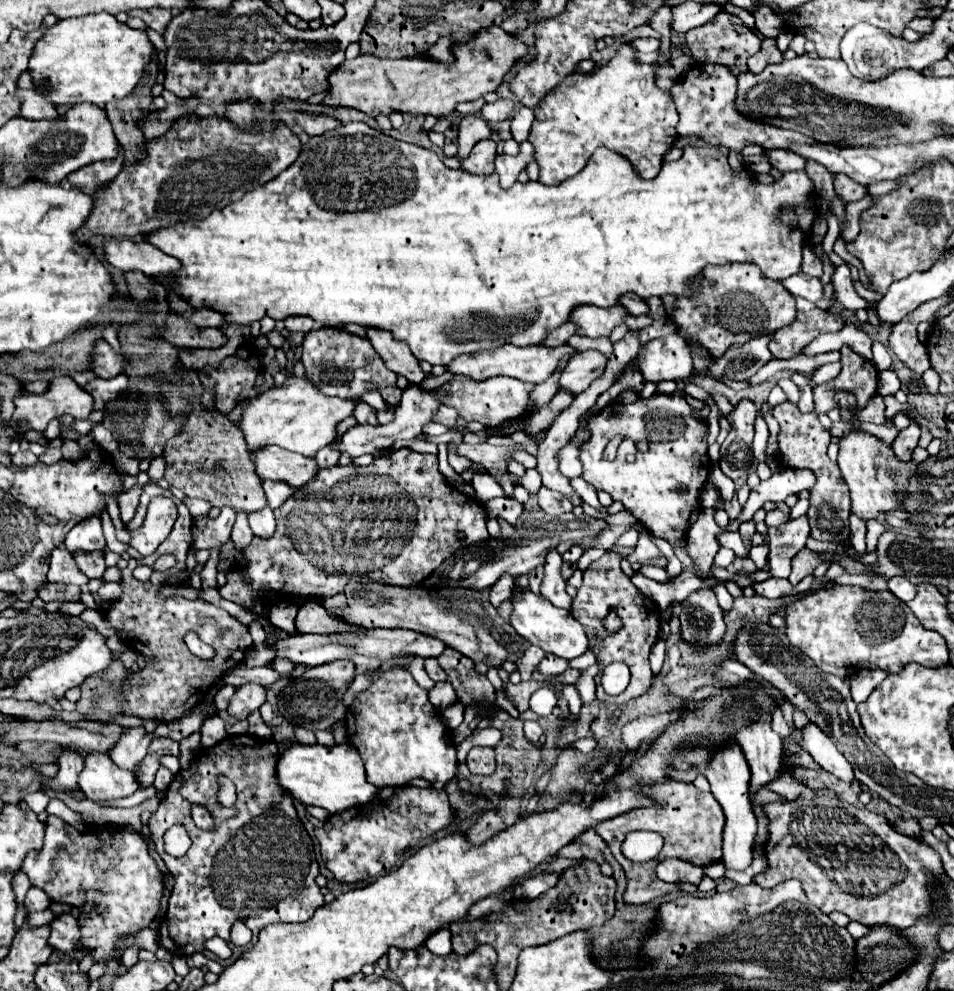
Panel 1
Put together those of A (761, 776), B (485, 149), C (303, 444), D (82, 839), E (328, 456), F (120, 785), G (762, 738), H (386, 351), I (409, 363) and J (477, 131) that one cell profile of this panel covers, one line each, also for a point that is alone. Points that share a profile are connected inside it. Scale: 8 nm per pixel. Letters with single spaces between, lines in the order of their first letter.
A G
B
C
D
E
F
H I
J

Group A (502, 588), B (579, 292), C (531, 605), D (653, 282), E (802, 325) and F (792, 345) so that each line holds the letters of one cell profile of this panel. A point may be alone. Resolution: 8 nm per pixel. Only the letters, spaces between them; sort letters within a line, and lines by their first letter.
A
B D
C
E F

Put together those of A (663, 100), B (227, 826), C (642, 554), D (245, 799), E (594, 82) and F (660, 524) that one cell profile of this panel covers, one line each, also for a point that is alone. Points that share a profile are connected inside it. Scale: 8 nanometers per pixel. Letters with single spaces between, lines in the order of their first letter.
A E
B D
C
F

